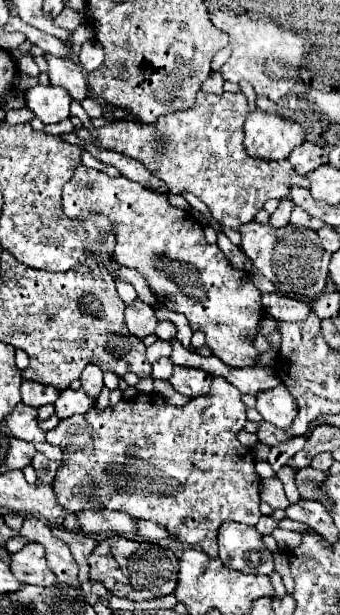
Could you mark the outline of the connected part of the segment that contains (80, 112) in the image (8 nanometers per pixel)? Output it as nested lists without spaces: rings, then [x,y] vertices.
[[[72,101],[72,105],[70,105],[70,111],[72,111],[72,115],[76,115],[82,123],[84,123],[84,127],[92,133],[94,131],[94,127],[92,127],[92,123],[90,123],[90,117],[84,113],[84,109],[82,109],[82,105],[78,103],[78,101]]]

